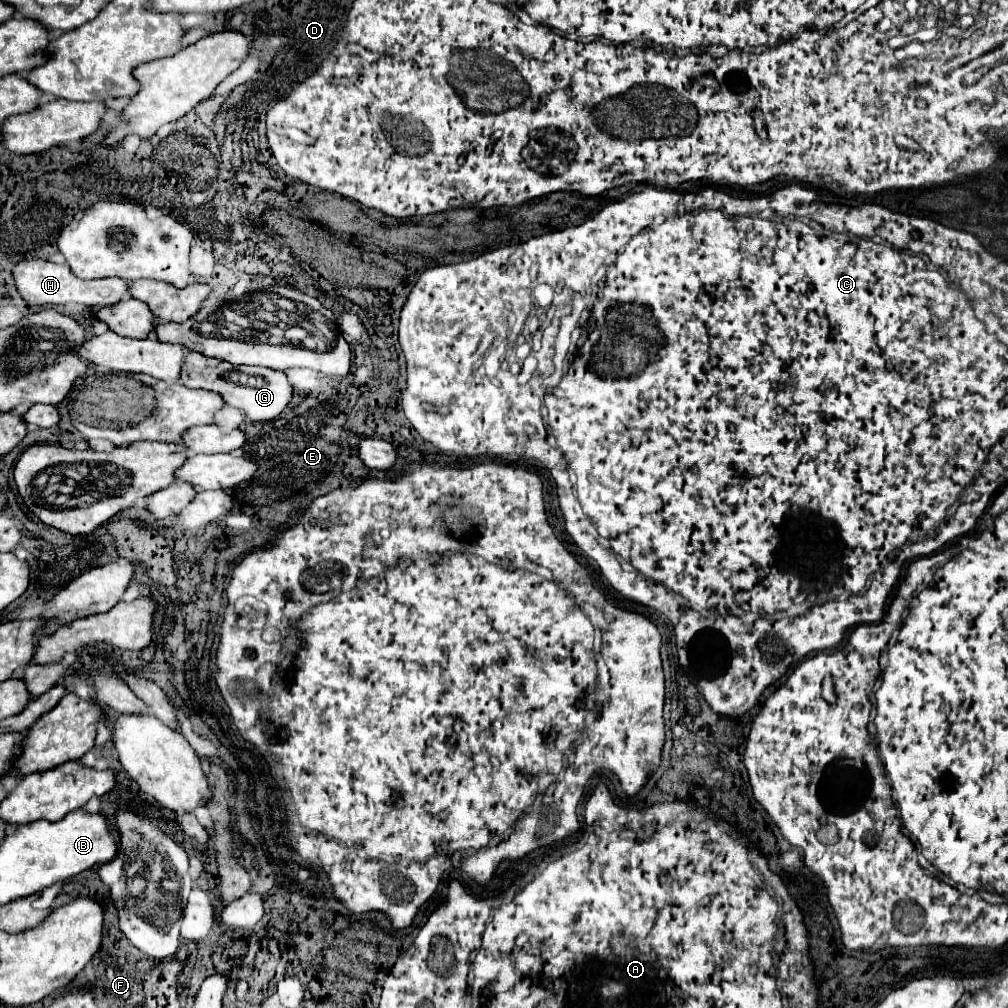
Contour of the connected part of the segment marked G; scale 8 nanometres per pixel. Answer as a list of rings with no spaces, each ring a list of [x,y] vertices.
[[[193,352],[191,356],[187,356],[187,366],[183,368],[183,378],[179,382],[187,388],[205,388],[219,392],[225,404],[241,408],[253,422],[269,422],[277,418],[295,396],[295,388],[279,370],[261,366],[235,366],[219,358],[209,358],[201,352]]]

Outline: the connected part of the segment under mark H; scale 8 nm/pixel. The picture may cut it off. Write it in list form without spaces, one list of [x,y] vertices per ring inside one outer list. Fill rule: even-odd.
[[[23,260],[13,268],[15,284],[19,294],[37,306],[63,306],[63,304],[81,304],[91,308],[105,308],[129,298],[129,282],[123,278],[101,278],[101,280],[81,280],[65,264],[55,264],[47,260]]]

